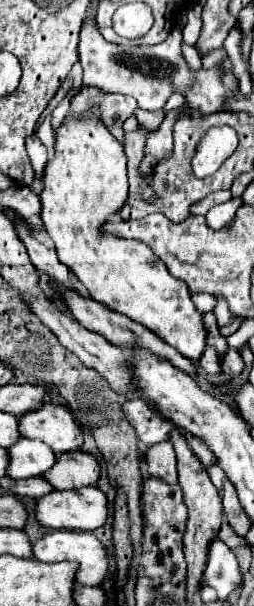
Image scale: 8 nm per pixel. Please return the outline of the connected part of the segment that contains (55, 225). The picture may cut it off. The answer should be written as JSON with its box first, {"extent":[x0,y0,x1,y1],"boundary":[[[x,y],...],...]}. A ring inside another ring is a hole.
{"extent":[40,107,206,361],"boundary":[[[92,107],[84,113],[66,115],[62,125],[56,129],[54,155],[44,167],[42,183],[44,189],[40,193],[40,219],[44,223],[44,229],[56,243],[58,259],[76,273],[76,277],[88,289],[90,297],[108,305],[110,309],[116,309],[118,313],[124,313],[132,321],[142,323],[152,333],[162,337],[168,345],[178,349],[184,357],[188,357],[190,361],[198,361],[206,349],[206,327],[202,315],[196,311],[190,299],[188,285],[184,285],[184,281],[180,279],[174,279],[162,261],[152,261],[152,251],[144,243],[118,239],[102,231],[102,225],[108,221],[108,217],[118,213],[128,197],[128,177],[122,143],[116,141],[116,137],[102,123],[100,109]]]}

